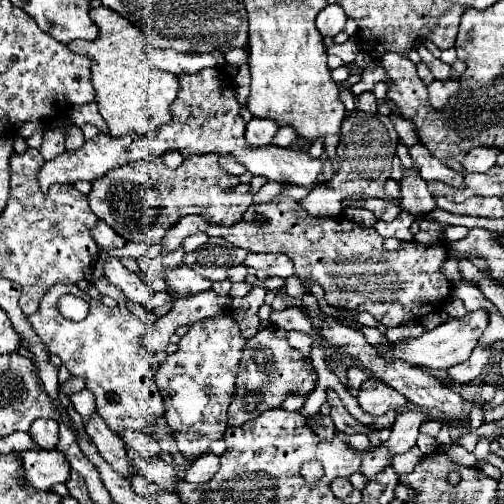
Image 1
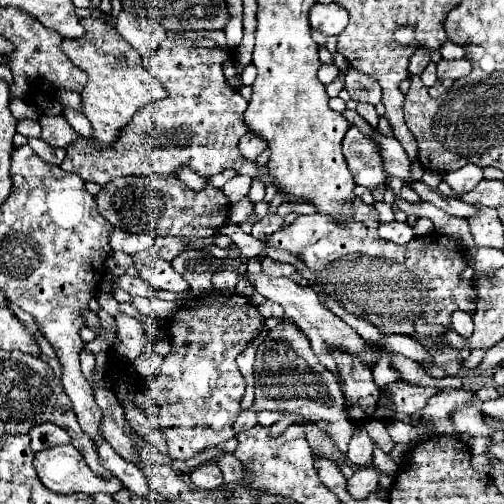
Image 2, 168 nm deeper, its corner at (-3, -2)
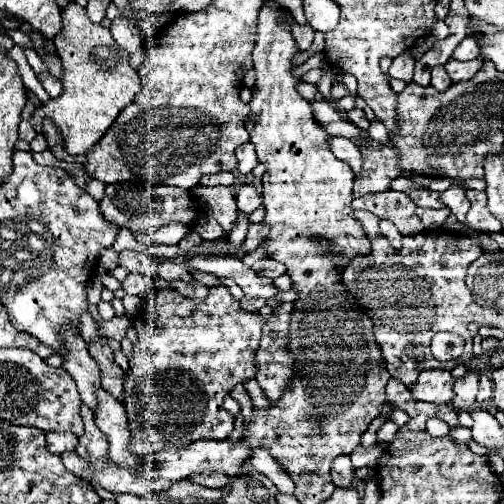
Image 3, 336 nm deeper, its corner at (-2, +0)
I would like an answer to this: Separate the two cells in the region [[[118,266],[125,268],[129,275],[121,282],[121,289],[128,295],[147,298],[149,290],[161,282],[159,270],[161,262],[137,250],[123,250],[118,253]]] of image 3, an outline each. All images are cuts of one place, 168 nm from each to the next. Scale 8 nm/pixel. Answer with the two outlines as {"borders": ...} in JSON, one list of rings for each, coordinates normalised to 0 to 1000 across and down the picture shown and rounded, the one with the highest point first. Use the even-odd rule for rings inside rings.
{"borders":[[[[244,496],[236,500],[234,528],[248,532],[254,542],[280,544],[308,562],[319,560],[315,554],[319,520],[312,512],[284,504],[284,500],[272,500],[272,496]]],[[[256,542],[252,552],[240,560],[240,573],[254,585],[266,585],[266,589],[292,591],[296,575],[310,562],[298,552],[282,548],[280,544]]]]}

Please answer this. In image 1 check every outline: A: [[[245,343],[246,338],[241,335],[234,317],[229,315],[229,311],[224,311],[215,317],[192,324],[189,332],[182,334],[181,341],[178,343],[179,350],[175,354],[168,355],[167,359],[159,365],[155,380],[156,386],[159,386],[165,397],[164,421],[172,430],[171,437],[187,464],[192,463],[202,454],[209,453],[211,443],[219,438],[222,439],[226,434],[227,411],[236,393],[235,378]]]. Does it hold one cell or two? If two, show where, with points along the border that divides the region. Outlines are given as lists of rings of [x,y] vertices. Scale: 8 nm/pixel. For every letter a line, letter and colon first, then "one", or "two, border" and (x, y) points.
A: one

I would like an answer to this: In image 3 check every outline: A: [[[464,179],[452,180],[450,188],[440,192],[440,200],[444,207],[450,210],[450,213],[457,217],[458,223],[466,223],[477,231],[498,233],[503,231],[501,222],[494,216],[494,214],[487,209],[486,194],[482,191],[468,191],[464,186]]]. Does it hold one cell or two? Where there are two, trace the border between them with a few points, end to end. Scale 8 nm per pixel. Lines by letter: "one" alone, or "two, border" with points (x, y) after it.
A: two, border (468, 191), (467, 199), (469, 206), (465, 215), (466, 222)

